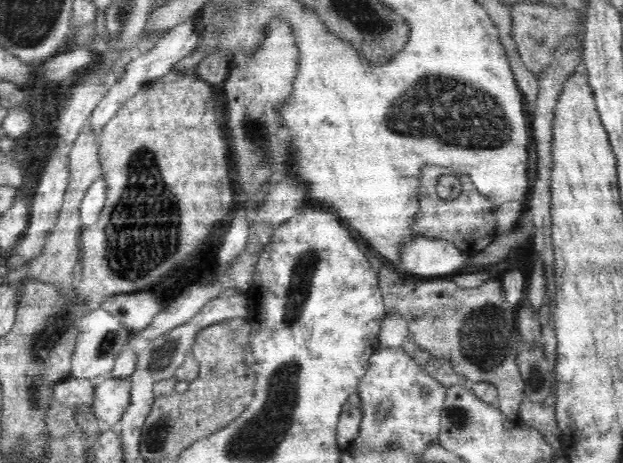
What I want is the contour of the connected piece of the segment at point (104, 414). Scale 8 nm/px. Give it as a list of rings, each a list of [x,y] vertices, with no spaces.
[[[105,377],[95,384],[93,414],[110,426],[117,427],[131,400],[131,378]]]

